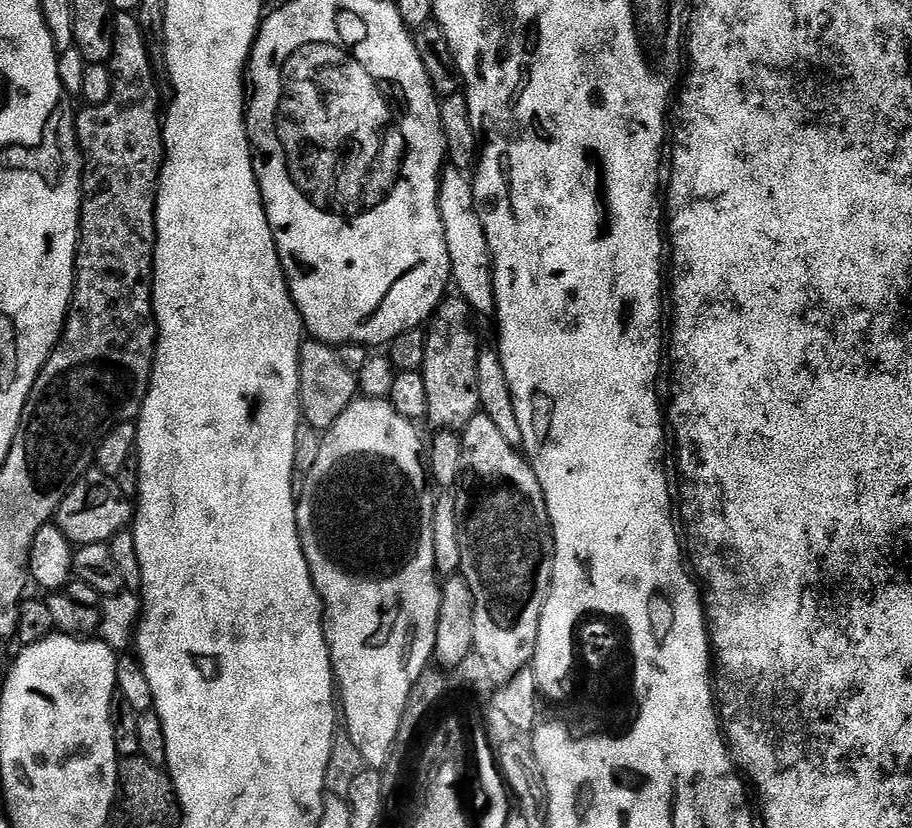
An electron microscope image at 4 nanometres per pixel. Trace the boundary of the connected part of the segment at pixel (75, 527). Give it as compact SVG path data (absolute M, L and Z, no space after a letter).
M89 470L68 491L54 517L54 523L73 546L108 544L119 532L127 529L133 520L134 504L129 493L123 492L113 477L99 470Z

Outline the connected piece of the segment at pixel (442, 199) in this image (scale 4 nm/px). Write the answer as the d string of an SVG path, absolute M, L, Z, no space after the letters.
M448 166L440 174L438 210L442 214L442 226L446 234L446 250L452 267L451 283L460 297L471 306L473 313L496 311L496 295L492 285L492 255L486 242L486 230L482 218L478 218L474 198L473 177L468 172Z

